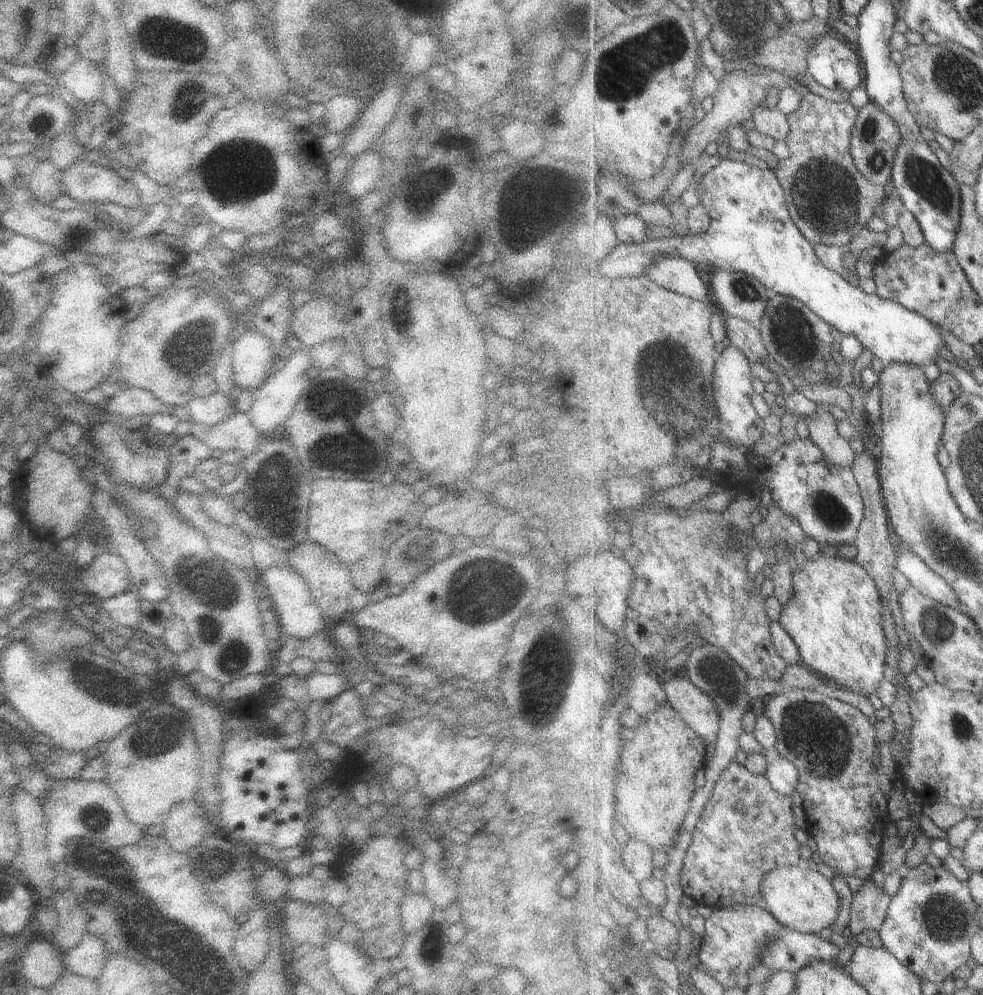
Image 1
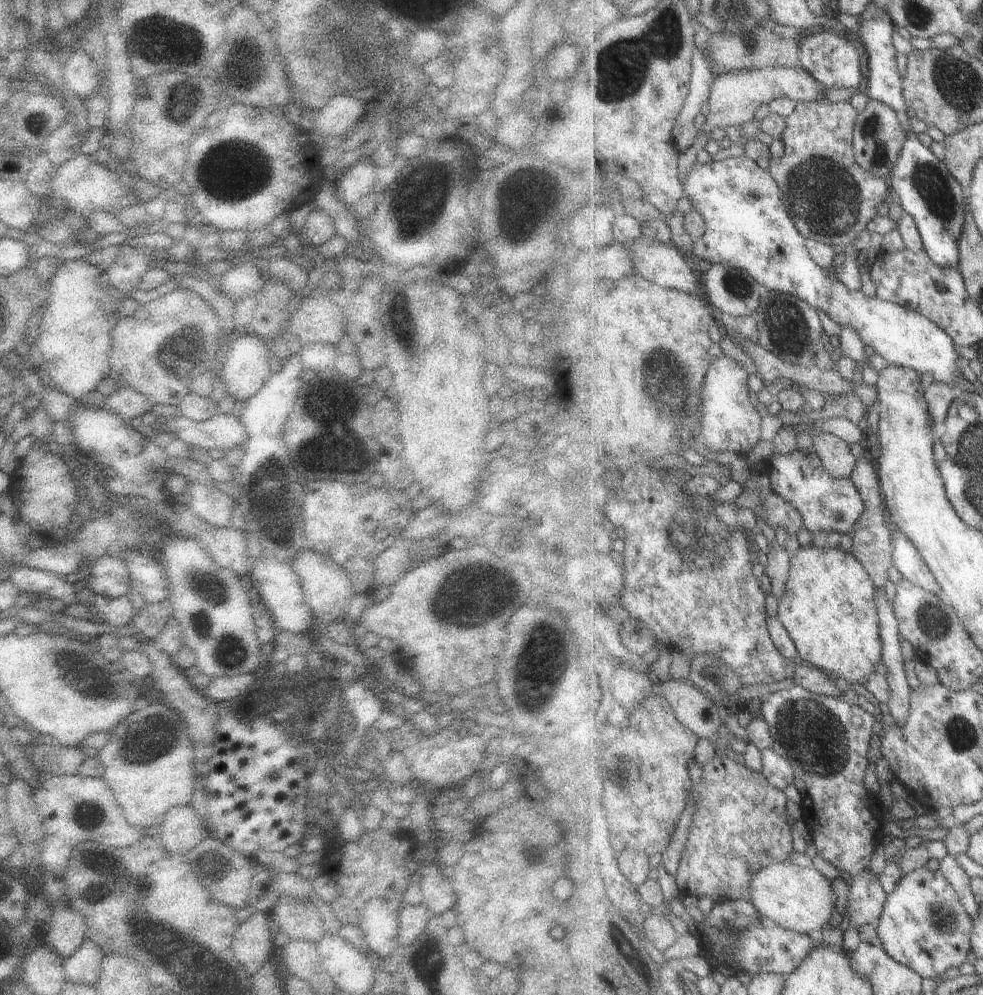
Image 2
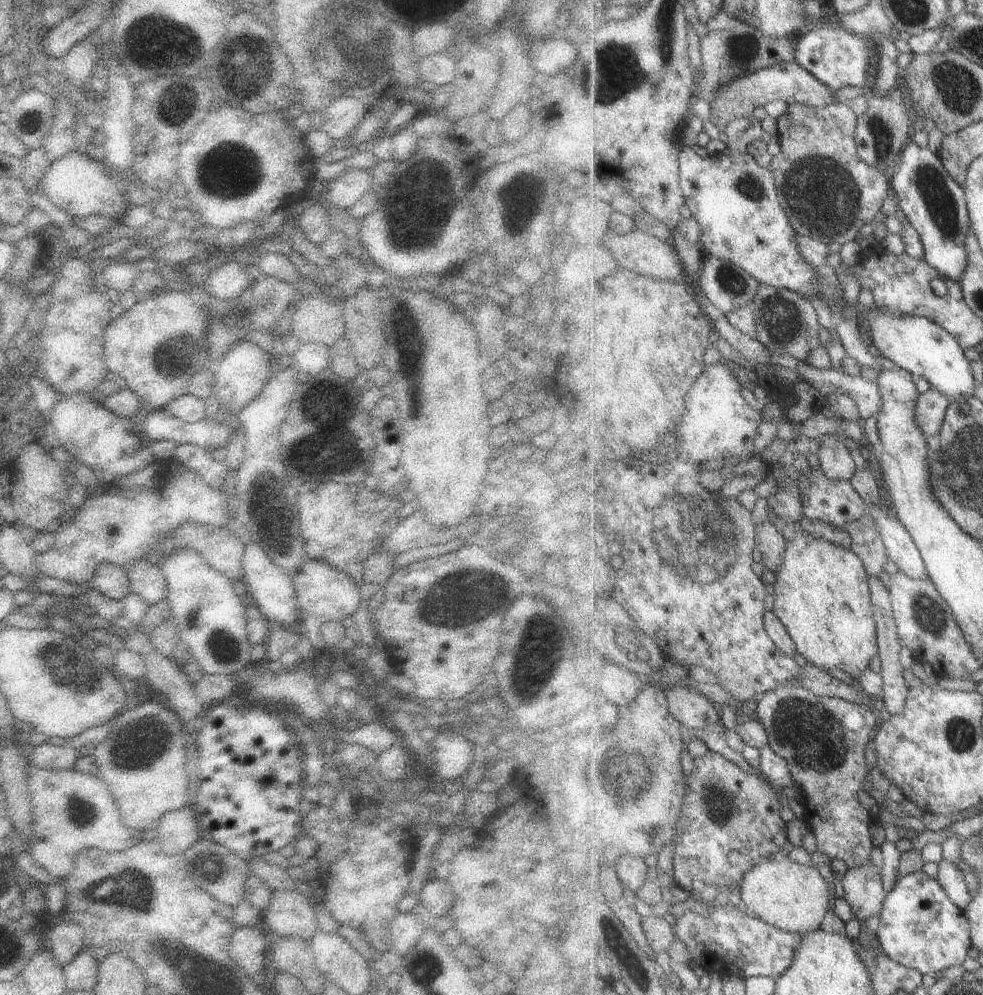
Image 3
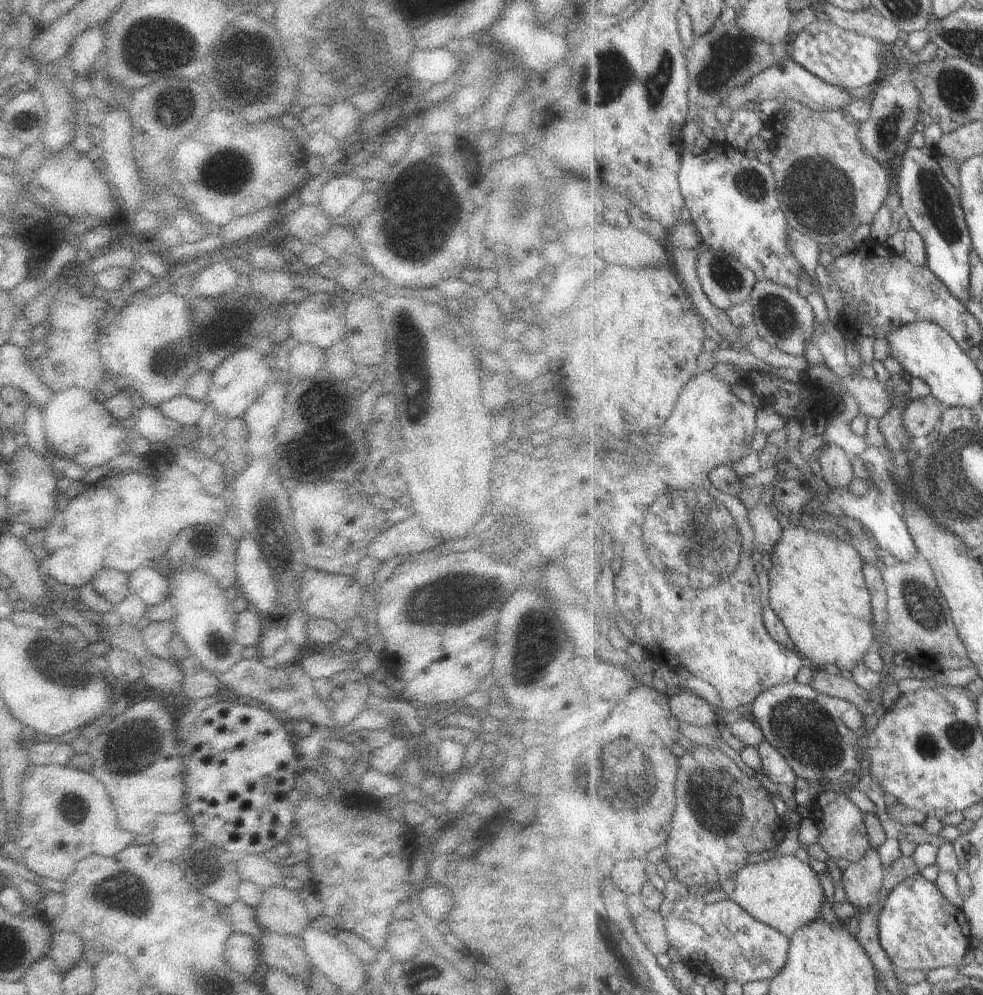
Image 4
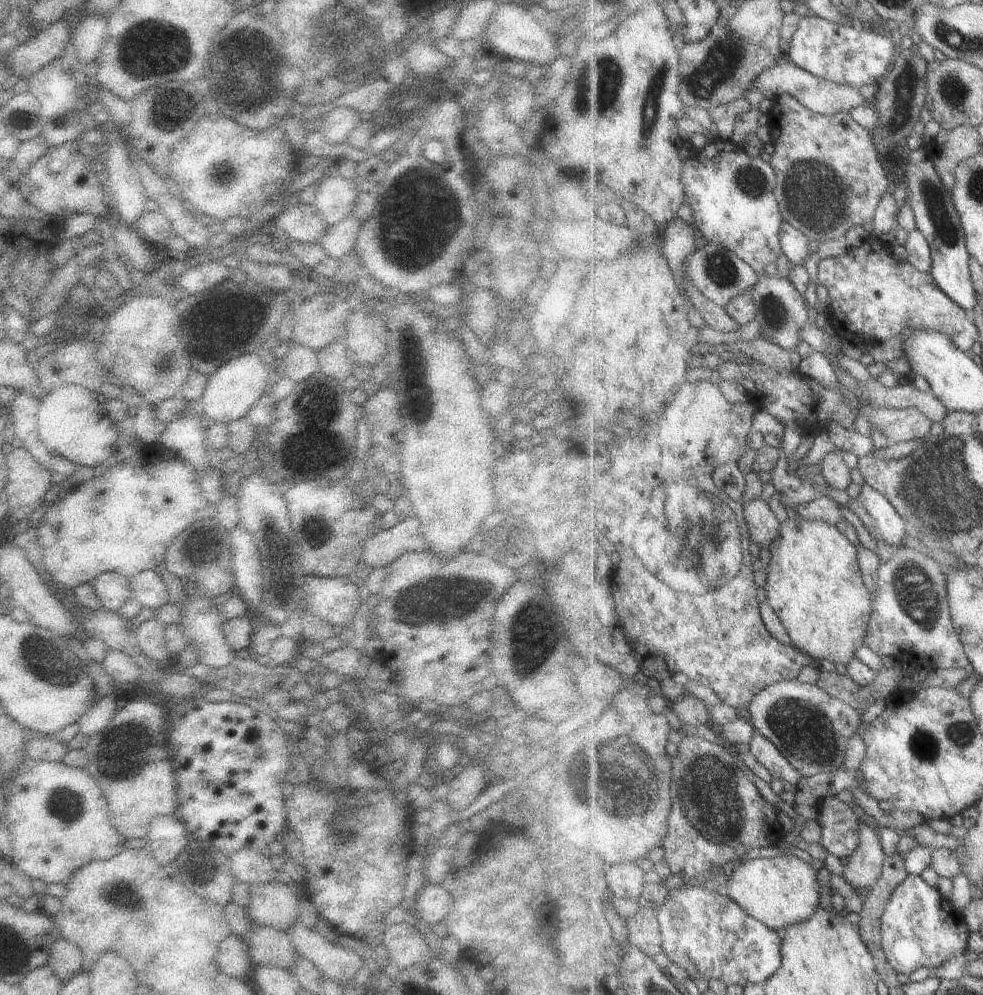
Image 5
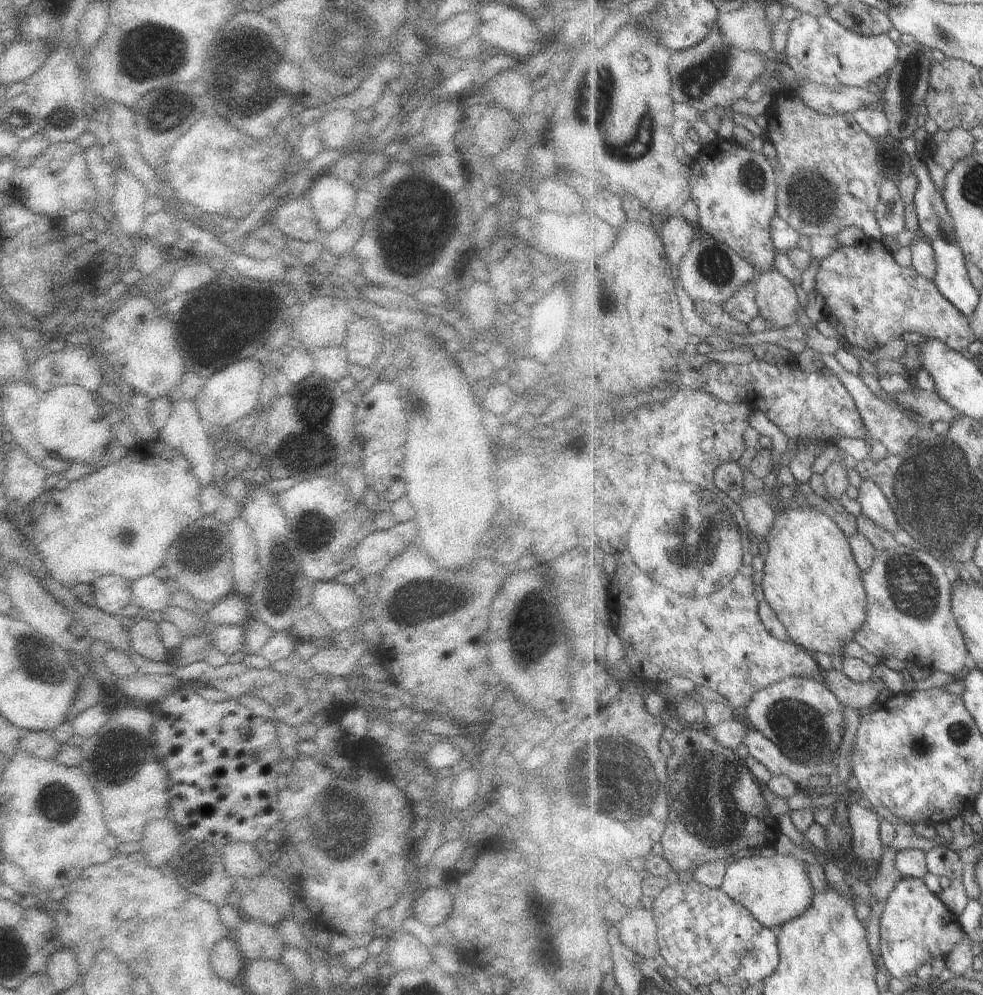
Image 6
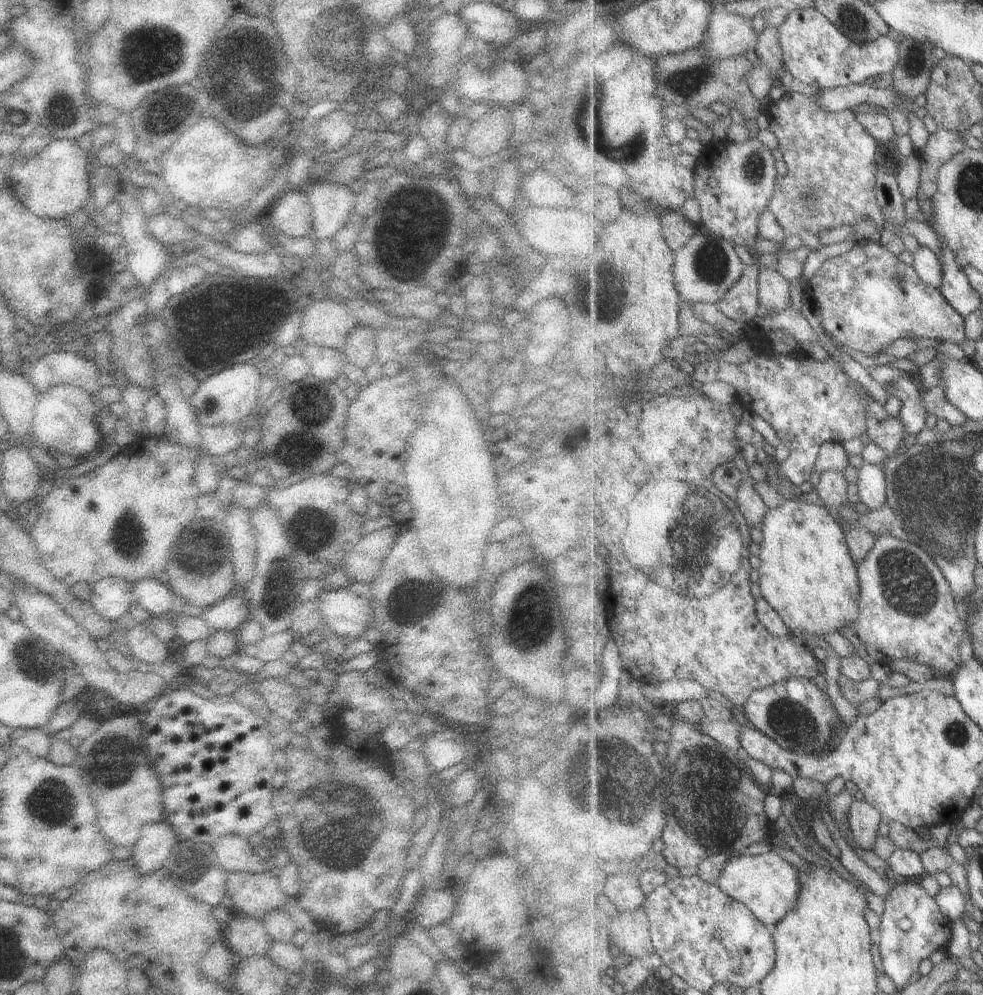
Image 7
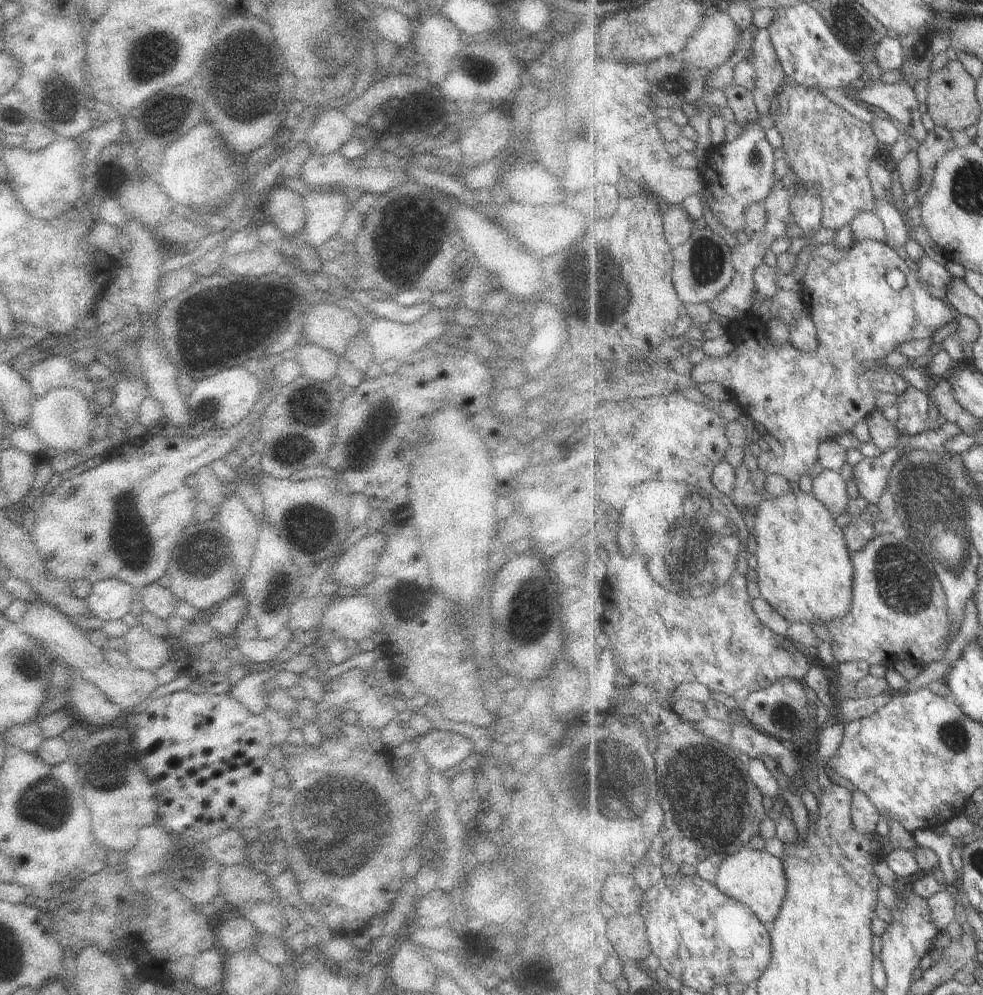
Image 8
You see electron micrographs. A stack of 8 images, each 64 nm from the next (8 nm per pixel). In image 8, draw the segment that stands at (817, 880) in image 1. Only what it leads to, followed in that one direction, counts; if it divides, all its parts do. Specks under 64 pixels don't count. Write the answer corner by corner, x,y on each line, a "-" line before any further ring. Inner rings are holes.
745,846
728,855
718,865
713,883
721,892
744,902
767,926
779,916
785,897
788,897
788,878
784,862
765,849
751,850

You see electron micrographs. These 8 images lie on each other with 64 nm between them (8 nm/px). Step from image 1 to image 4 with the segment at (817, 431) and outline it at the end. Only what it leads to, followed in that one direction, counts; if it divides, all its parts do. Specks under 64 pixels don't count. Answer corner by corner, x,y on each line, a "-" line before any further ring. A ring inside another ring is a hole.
826,443
819,450
822,479
829,488
847,488
854,479
851,456
837,445

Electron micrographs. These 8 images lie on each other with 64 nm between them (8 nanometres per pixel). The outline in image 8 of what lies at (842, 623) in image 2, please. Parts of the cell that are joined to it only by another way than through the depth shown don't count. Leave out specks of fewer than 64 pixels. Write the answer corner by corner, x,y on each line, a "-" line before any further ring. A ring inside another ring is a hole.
789,488
782,496
769,500
763,498
753,514
757,542
756,581
761,596
790,623
800,622
810,626
817,620
825,624
831,619
847,616
853,606
856,571
844,530
831,516
832,511
811,492
805,493
800,489
795,492

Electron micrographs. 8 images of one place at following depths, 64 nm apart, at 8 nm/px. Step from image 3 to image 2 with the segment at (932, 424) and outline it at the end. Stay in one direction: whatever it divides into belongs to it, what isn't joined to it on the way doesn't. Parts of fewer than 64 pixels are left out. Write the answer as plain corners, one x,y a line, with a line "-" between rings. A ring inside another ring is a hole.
933,381
924,392
928,402
929,412
932,414
934,430
937,430
947,418
951,404
961,391
945,381

